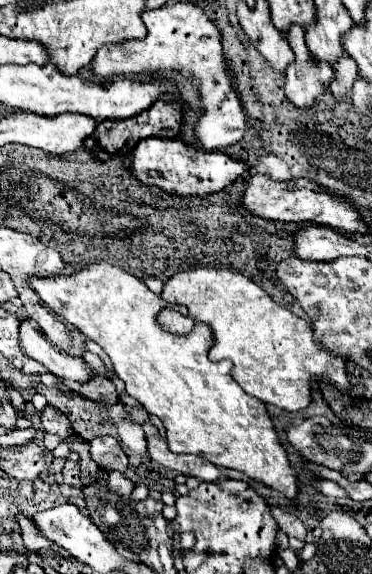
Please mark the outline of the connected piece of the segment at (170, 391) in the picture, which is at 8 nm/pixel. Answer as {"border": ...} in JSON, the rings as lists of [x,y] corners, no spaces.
{"border":[[[110,263],[88,265],[86,269],[72,275],[32,279],[30,287],[38,293],[38,297],[48,309],[52,309],[58,317],[74,325],[78,331],[82,331],[88,339],[92,339],[106,351],[114,365],[114,371],[126,385],[126,393],[140,401],[150,415],[156,415],[164,423],[170,451],[200,455],[218,467],[228,467],[246,473],[250,479],[280,491],[286,499],[298,497],[298,475],[290,467],[288,453],[280,443],[266,403],[248,395],[234,381],[234,377],[230,375],[228,361],[214,363],[208,359],[210,343],[214,343],[210,327],[197,322],[189,334],[172,335],[156,321],[158,313],[168,307],[168,303],[160,295],[152,293],[140,279]]]}

